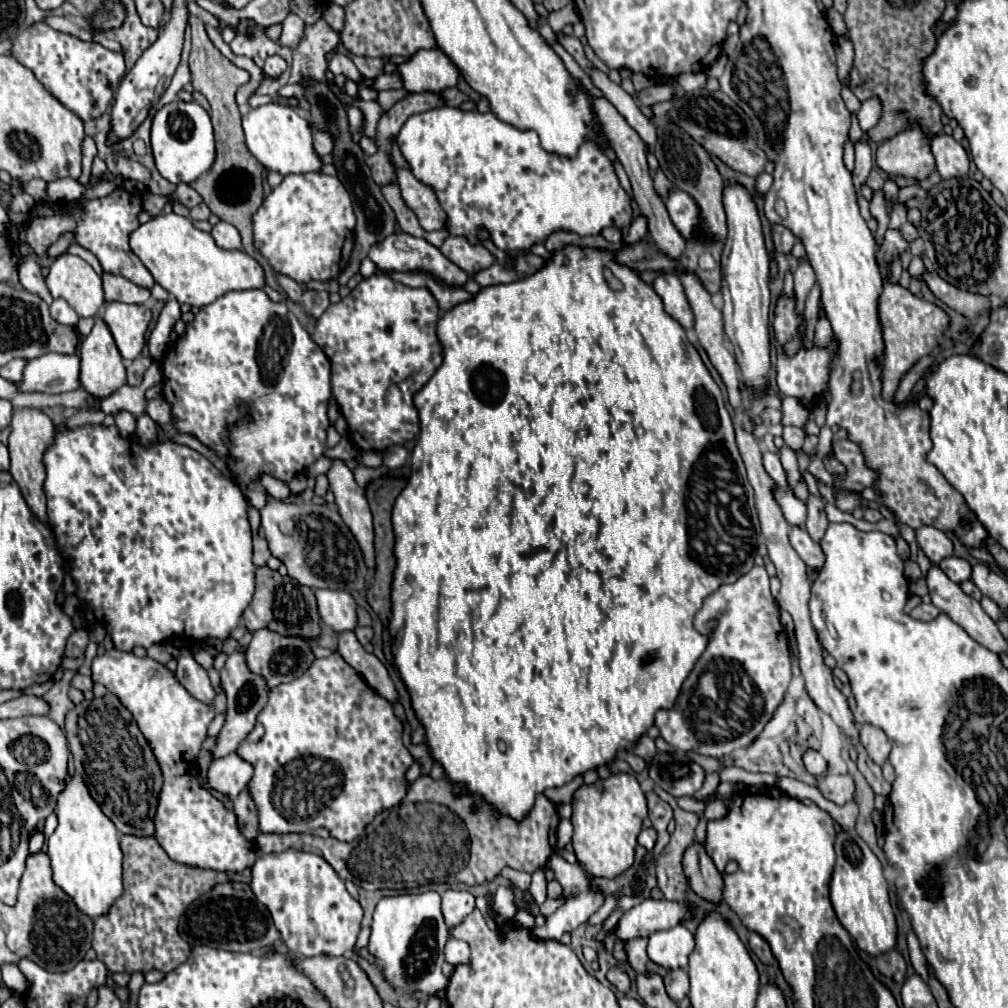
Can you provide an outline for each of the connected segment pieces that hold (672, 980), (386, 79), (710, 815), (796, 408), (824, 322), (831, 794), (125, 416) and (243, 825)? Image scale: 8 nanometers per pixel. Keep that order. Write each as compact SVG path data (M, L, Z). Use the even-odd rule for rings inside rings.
M670 970L666 976L664 976L664 986L666 986L666 992L668 996L674 1000L674 1002L680 1002L684 996L688 996L688 990L690 990L690 984L688 984L688 972L686 970Z
M380 74L372 80L372 90L390 90L390 88L402 88L402 80L398 74Z
M723 800L712 801L707 804L703 815L707 820L719 819L726 815L727 808Z
M785 396L782 400L781 412L783 415L782 423L785 426L790 424L803 426L808 435L819 436L820 428L814 421L809 420L807 408L800 400Z
M822 302L818 304L818 324L816 324L816 342L818 342L818 346L826 346L826 344L830 344L832 342L832 326L830 326L830 322L828 322L828 318L826 318L826 312L824 312L824 306L822 306Z
M826 774L824 778L820 778L818 788L828 800L840 806L854 798L854 780L850 774Z
M120 410L116 414L116 426L120 428L120 434L122 436L132 436L134 434L134 428L136 428L136 416L132 416L126 410Z
M242 790L234 798L234 812L236 812L242 834L246 836L247 840L254 840L259 832L258 814L254 802L252 802L252 796L248 794L248 790Z

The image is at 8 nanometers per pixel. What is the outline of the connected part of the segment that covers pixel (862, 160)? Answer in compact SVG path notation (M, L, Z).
M864 138L858 140L854 144L854 148L856 148L856 168L854 168L852 176L854 176L856 190L860 190L860 186L866 182L866 176L872 170L872 152L870 152L870 144Z

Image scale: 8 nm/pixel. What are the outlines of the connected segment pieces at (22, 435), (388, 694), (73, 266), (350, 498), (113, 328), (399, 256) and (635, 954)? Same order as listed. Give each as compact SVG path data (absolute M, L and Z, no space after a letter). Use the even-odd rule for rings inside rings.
M18 408L12 412L12 422L10 422L10 438L8 438L8 450L10 450L10 474L16 480L16 484L22 490L22 496L30 510L46 522L46 496L42 490L46 472L42 464L44 450L52 444L54 438L54 424L52 420L38 408Z
M342 632L338 634L338 648L336 652L360 674L364 676L364 680L382 696L386 698L390 704L398 702L400 696L396 692L396 686L386 670L386 666L374 656L368 654L360 642L356 640L354 632Z
M68 252L56 256L46 286L54 298L64 298L78 316L96 316L104 306L102 278L80 256Z
M332 460L330 470L326 472L330 490L334 492L338 512L346 526L356 536L368 568L374 568L374 530L372 514L364 490L356 484L352 470L342 460Z
M110 302L102 310L102 318L108 324L116 346L124 360L134 360L140 356L146 330L152 320L152 312L146 304L124 304L124 302Z
M390 234L382 242L376 242L372 250L368 252L368 258L380 268L380 270L398 270L398 272L412 272L412 270L428 270L436 274L440 280L444 280L448 286L462 286L468 280L468 274L460 270L456 264L452 264L448 258L442 256L438 248L428 244L424 238L416 238L410 234Z
M632 938L632 940L624 942L624 950L628 954L628 962L630 962L630 966L632 966L632 970L636 974L648 974L646 946L648 946L648 938Z

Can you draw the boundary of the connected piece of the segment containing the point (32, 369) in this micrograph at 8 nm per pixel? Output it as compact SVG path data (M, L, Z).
M44 354L34 358L24 368L24 378L18 388L22 392L46 392L46 394L62 394L80 388L80 358L76 354Z

